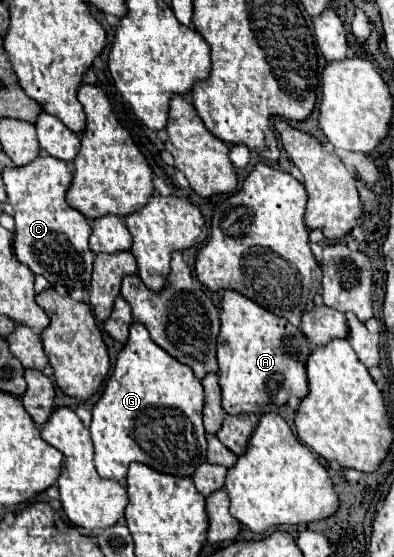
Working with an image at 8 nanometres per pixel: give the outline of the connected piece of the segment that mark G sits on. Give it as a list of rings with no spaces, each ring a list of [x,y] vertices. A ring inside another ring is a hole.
[[[133,321],[129,327],[129,337],[123,349],[117,353],[115,369],[105,383],[103,395],[91,409],[91,439],[95,447],[95,469],[105,479],[123,481],[127,475],[129,463],[145,463],[155,471],[169,473],[169,475],[187,475],[191,477],[193,471],[205,463],[205,429],[201,423],[201,409],[203,409],[203,387],[201,381],[189,371],[189,367],[175,361],[169,353],[159,349],[149,333],[141,323]]]

